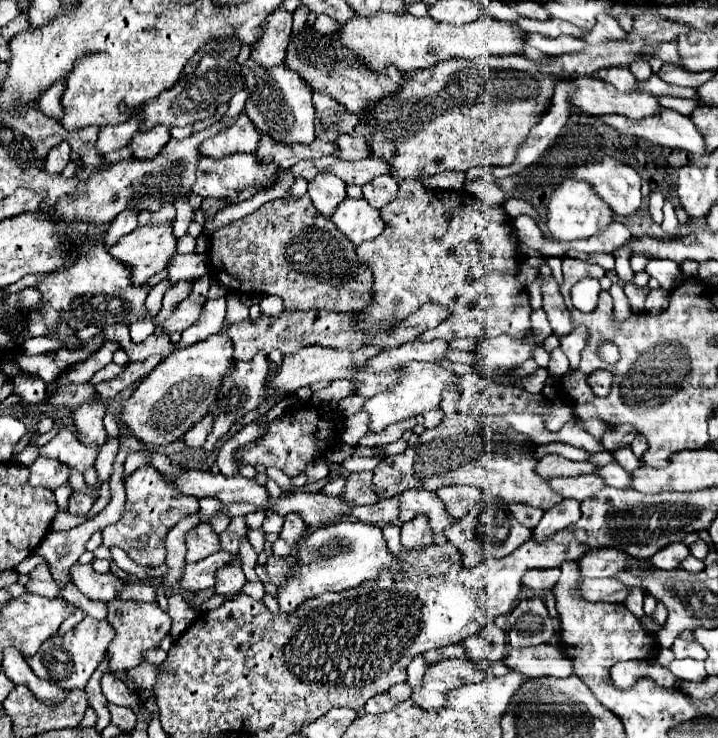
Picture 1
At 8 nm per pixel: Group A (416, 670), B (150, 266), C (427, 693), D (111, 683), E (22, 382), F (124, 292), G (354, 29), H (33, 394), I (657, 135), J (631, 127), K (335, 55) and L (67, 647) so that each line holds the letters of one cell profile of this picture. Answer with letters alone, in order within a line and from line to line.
A
B
C
D
E H
F
G
I J
K
L

